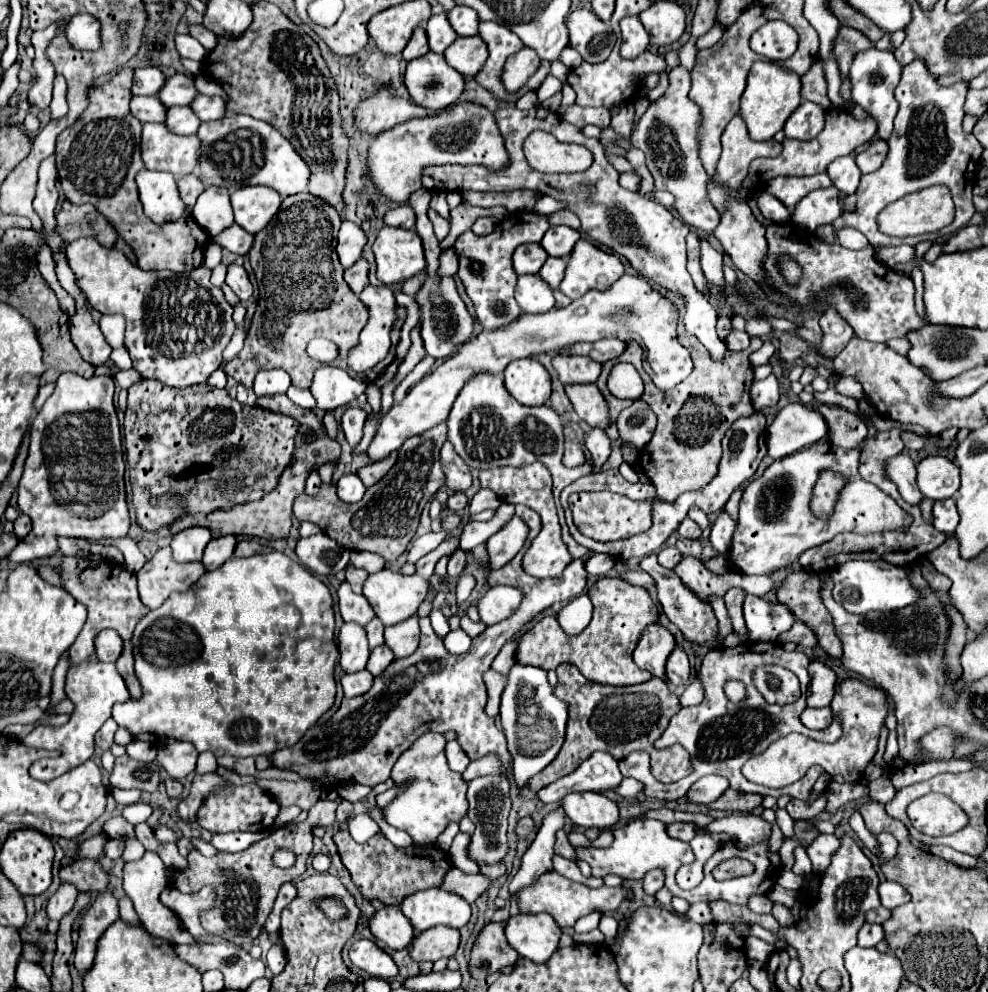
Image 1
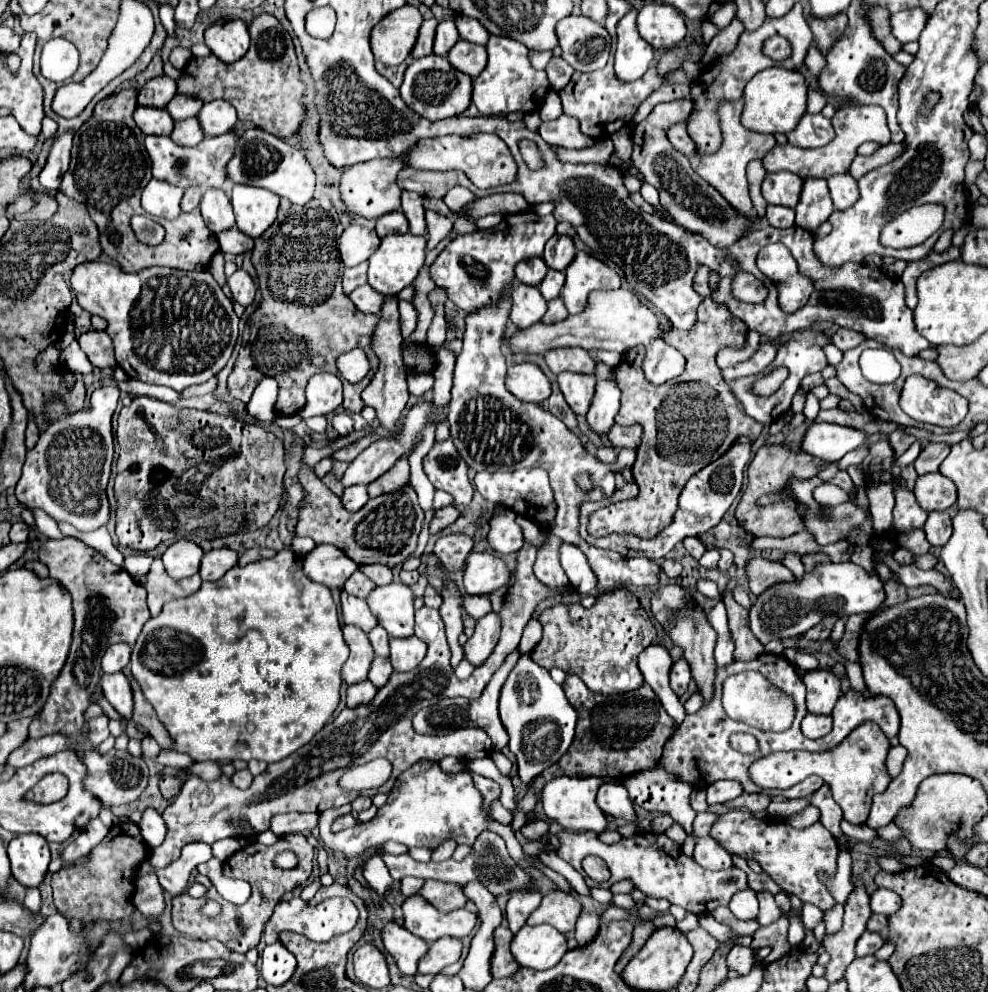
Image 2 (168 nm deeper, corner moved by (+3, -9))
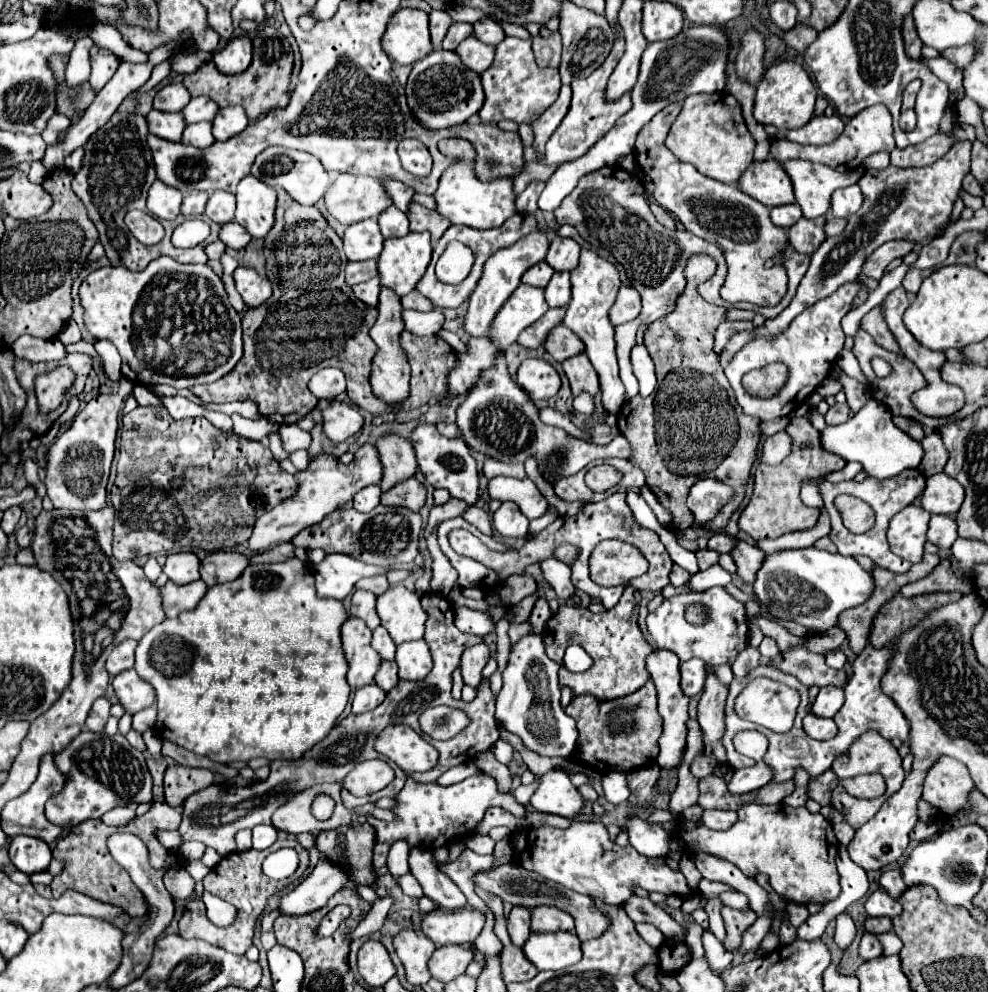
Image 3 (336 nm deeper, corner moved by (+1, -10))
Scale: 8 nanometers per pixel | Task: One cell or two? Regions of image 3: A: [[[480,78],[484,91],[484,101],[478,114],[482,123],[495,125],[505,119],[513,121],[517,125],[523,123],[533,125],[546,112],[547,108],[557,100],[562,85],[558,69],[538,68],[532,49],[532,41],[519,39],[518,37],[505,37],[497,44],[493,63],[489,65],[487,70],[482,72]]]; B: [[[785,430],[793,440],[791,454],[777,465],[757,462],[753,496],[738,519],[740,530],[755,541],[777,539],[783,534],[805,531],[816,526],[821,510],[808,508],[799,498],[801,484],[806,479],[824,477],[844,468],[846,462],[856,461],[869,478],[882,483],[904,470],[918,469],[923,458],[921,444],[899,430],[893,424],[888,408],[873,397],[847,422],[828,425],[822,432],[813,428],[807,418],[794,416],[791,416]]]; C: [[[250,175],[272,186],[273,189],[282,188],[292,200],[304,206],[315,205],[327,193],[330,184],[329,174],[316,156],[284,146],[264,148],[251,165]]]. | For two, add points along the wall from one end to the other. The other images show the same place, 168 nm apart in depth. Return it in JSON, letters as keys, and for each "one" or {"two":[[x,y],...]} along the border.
{"A":"one","B":{"two":[[820,432],[820,445],[826,451],[840,455],[846,461]]},"C":"one"}

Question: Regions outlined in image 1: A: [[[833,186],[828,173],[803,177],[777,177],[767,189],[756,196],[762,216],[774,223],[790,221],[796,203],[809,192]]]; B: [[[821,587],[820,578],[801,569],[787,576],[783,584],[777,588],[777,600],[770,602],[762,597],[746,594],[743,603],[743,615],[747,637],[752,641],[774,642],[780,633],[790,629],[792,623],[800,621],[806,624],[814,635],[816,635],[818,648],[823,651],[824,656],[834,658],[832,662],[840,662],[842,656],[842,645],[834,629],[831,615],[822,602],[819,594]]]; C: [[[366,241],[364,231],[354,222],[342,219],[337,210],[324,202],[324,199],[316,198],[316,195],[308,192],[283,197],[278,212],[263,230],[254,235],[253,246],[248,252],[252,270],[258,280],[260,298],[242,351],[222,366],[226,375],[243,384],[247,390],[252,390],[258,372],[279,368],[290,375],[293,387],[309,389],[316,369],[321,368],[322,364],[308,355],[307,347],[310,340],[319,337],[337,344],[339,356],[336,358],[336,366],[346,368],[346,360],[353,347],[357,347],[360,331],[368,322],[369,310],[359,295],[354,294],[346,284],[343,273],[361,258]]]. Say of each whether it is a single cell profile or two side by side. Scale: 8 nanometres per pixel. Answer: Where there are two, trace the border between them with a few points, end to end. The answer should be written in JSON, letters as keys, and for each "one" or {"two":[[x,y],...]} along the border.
{"A":{"two":[[766,189],[778,199],[791,210]]},"B":{"two":[[777,601],[790,610],[795,620]]},"C":{"two":[[343,219],[336,234],[334,250],[339,263],[344,269]]}}

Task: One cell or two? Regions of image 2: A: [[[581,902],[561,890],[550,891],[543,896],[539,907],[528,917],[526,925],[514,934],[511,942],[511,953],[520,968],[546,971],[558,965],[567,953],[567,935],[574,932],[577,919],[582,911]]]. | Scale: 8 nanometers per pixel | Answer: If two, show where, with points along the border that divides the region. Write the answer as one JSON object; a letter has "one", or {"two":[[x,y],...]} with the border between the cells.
{"A":{"two":[[526,925],[548,923],[566,935]]}}

